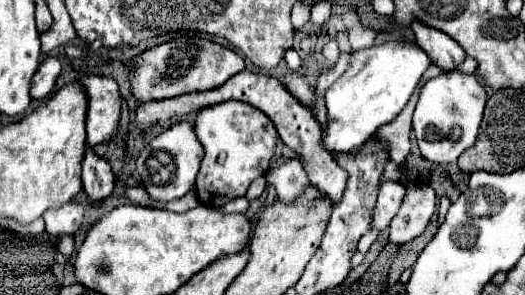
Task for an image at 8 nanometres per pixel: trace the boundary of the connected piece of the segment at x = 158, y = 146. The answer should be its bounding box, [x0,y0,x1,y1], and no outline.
[137,123,203,203]

